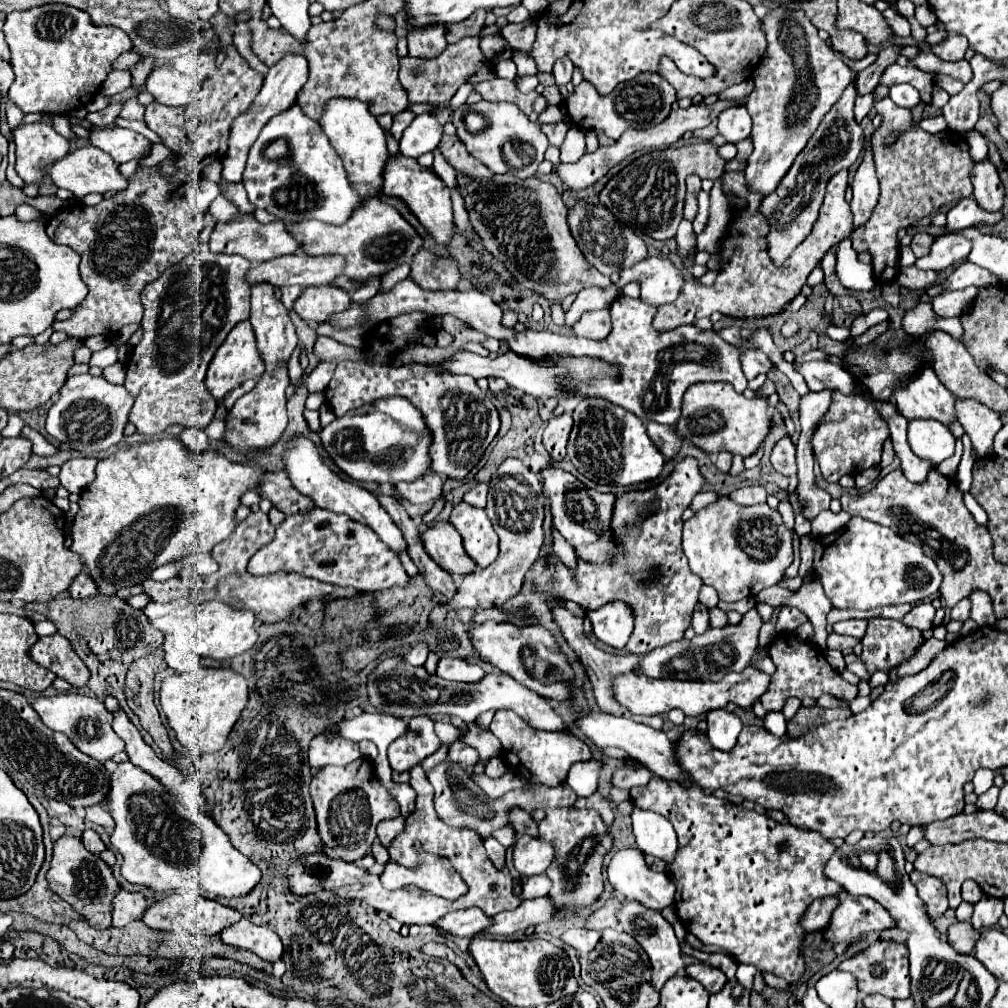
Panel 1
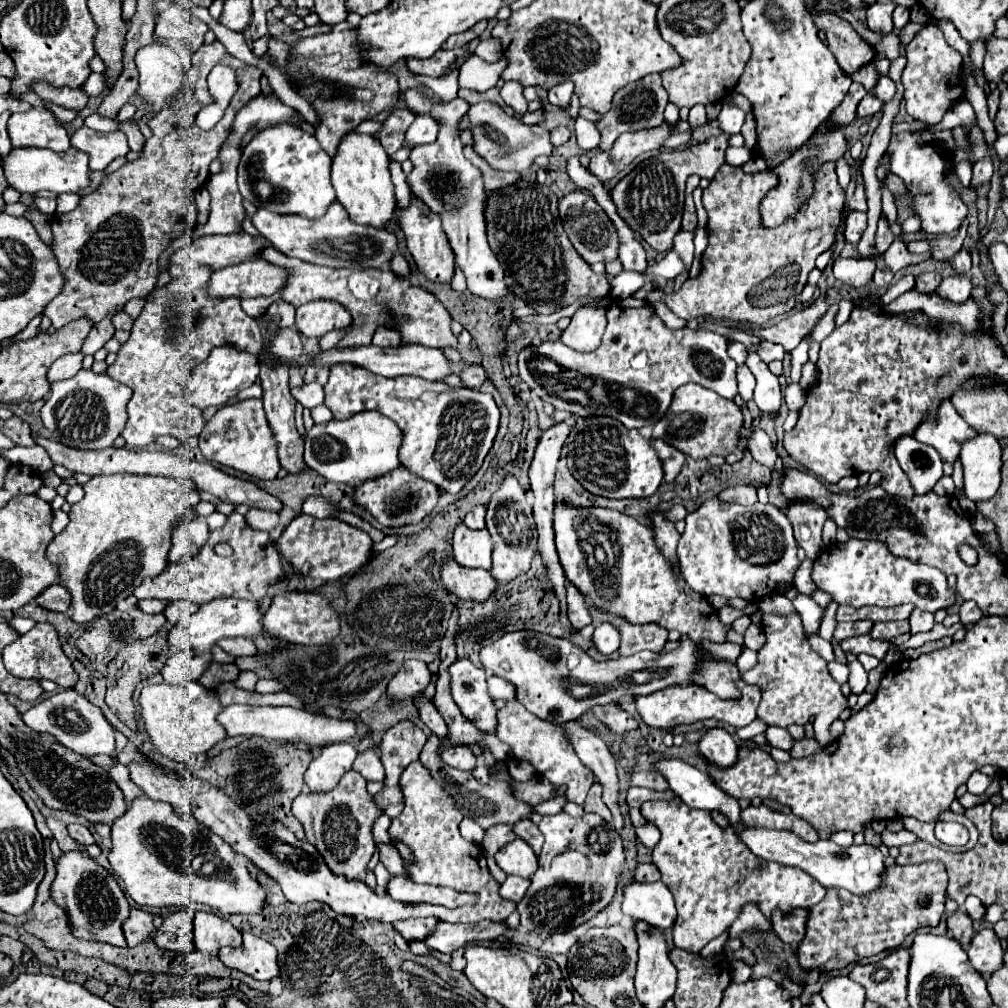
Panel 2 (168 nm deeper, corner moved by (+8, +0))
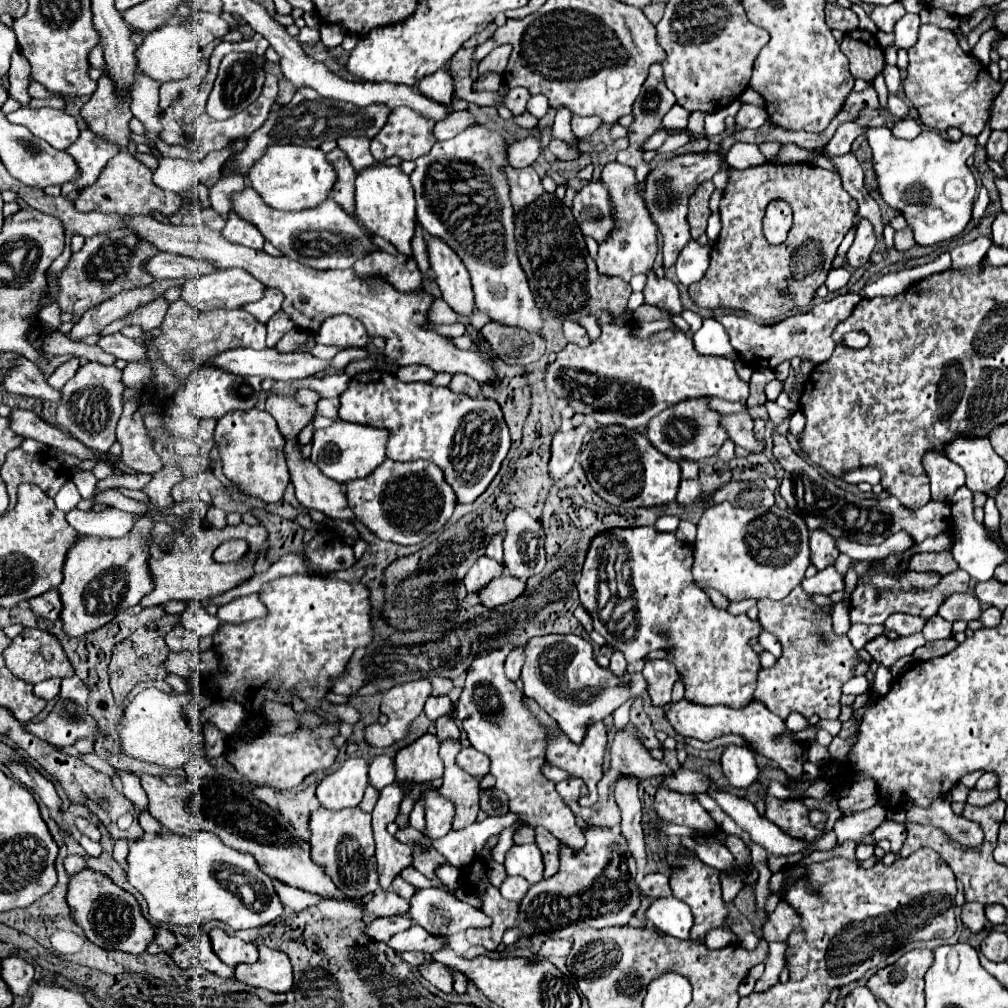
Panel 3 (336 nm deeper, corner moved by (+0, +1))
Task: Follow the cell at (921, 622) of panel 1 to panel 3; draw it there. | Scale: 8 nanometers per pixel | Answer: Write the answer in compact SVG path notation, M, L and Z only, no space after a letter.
M932 616L932 618L926 622L922 634L924 634L924 638L926 638L928 642L946 640L946 638L952 638L952 624L950 624L948 620L940 618L940 616Z

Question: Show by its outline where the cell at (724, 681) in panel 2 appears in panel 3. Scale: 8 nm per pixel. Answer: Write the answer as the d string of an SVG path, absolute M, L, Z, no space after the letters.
M646 526L646 528L616 528L616 530L610 530L610 532L604 532L604 534L600 534L592 540L592 546L588 550L584 570L582 570L582 576L580 576L580 582L578 582L578 592L580 592L582 606L588 610L588 614L594 620L594 630L600 632L614 650L620 650L628 662L640 660L652 650L670 650L672 652L668 660L676 666L678 674L684 678L684 690L686 690L684 700L692 700L692 704L704 704L704 706L724 704L728 708L744 708L752 702L752 694L756 690L756 676L760 672L760 658L752 650L750 640L756 638L762 632L762 626L758 624L758 620L750 620L746 614L738 614L738 618L736 618L736 616L728 614L726 610L718 610L710 602L710 598L704 594L704 590L696 588L696 582L692 582L692 548L690 548L690 544L680 542L670 532L668 534L656 532L652 526Z

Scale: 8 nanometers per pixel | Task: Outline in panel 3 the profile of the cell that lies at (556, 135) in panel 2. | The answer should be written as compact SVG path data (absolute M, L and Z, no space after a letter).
M572 116L572 132L576 138L592 136L604 122L598 116Z

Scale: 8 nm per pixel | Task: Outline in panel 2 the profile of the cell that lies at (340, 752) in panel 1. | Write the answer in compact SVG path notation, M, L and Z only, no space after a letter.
M334 743L324 747L318 757L314 757L304 773L304 781L312 791L330 791L336 787L340 777L352 769L356 759L356 749L352 743Z

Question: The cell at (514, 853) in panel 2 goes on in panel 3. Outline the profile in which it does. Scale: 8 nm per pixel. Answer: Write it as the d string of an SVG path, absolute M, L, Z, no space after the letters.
M514 844L506 852L504 868L506 868L506 874L510 874L510 876L518 874L518 876L526 878L530 884L536 884L542 880L542 872L544 872L542 854L536 844L524 844L524 846Z

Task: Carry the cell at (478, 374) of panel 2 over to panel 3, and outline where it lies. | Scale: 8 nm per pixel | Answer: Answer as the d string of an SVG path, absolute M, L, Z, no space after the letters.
M456 374L456 376L452 376L448 388L450 388L452 392L456 392L456 394L466 394L466 396L470 396L470 398L478 398L478 394L480 394L480 384L476 384L476 380L472 380L472 378L466 376L466 374Z

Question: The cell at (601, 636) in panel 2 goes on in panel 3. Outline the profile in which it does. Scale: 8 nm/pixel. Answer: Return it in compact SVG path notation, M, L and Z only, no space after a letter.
M614 652L610 658L610 672L616 676L624 676L626 674L626 660L622 656L622 652Z

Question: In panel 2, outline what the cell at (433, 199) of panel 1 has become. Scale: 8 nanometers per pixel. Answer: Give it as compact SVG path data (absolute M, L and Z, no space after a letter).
M412 195L412 201L408 207L396 207L396 217L398 217L402 231L406 233L408 249L410 249L418 269L432 281L450 283L450 279L454 275L454 253L448 245L448 239L444 237L440 217L436 217L436 213L432 213L432 209L428 209L428 205L424 205L424 201L420 201L414 195Z

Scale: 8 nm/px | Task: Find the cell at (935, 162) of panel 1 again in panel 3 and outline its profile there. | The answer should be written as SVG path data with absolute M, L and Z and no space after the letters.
M900 230L894 234L894 248L896 250L910 250L914 246L914 236L910 230Z

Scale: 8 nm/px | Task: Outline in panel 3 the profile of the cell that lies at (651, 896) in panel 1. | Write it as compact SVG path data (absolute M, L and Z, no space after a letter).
M674 896L668 898L656 898L654 904L646 912L646 920L656 926L656 930L674 936L678 940L690 940L690 928L692 928L692 912L690 908L676 900Z

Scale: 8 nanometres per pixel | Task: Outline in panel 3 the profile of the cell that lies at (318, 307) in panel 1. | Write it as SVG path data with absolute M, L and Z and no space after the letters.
M340 314L334 318L328 318L320 332L316 334L316 342L336 346L340 350L344 348L368 348L368 332L364 324L352 316Z

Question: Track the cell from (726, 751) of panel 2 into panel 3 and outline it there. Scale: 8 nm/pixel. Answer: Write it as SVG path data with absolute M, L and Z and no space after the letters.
M728 746L722 754L722 770L734 788L748 790L760 774L754 752L744 746Z

